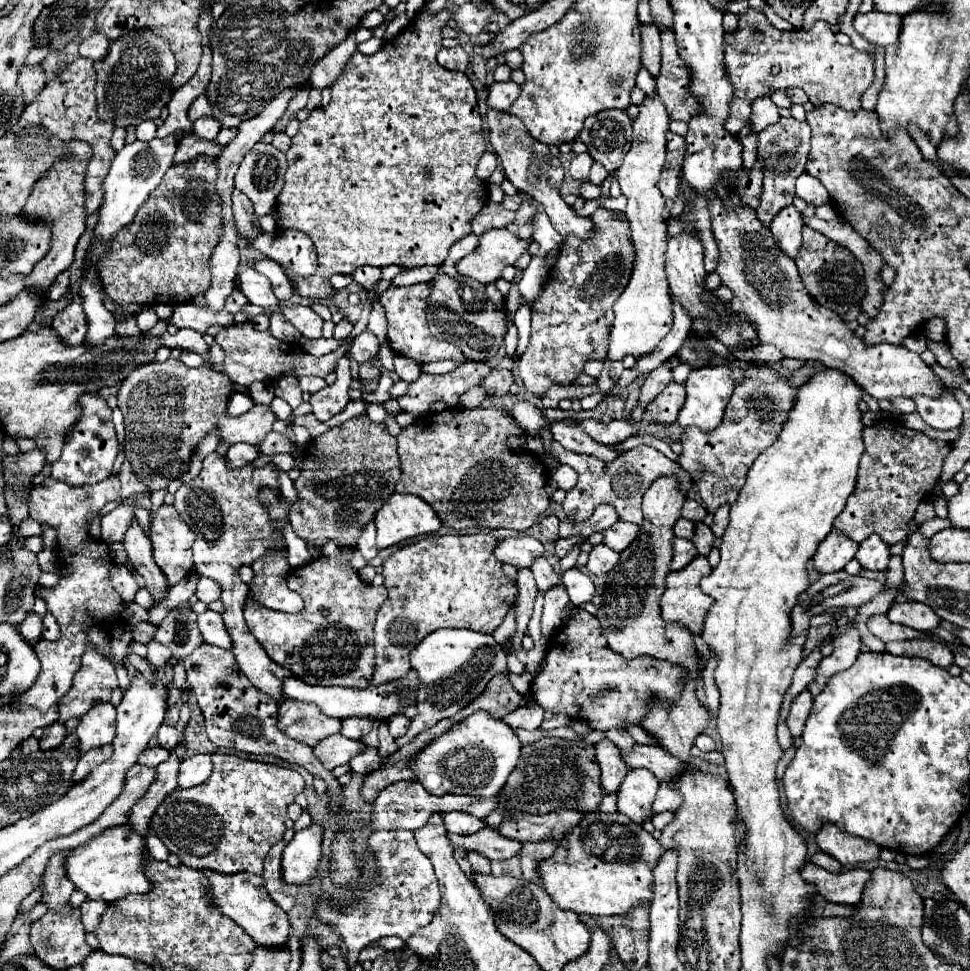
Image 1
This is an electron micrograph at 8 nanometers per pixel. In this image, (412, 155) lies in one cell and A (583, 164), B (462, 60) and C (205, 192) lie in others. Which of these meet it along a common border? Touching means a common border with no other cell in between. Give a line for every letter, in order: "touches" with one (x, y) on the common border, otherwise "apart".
A: apart
B: touches (443, 66)
C: apart

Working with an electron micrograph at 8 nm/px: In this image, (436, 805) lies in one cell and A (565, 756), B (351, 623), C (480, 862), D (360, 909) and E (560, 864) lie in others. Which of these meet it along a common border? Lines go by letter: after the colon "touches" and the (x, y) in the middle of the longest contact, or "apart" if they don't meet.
A: touches (492, 809)
B: apart
C: apart
D: touches (394, 829)
E: apart

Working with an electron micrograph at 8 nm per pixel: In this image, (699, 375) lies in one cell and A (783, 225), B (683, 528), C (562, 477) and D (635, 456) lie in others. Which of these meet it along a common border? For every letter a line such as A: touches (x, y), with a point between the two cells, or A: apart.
A: apart
B: apart
C: apart
D: apart

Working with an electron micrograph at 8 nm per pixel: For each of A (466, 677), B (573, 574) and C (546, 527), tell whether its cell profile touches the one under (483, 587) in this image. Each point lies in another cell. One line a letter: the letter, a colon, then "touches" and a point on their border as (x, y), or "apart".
A: touches (442, 628)
B: apart
C: apart

